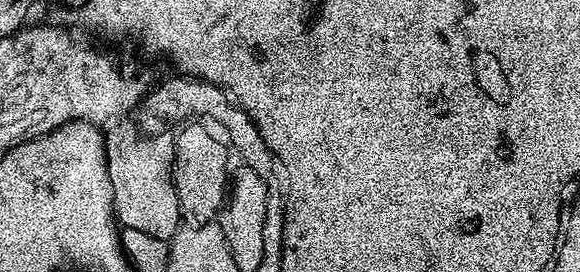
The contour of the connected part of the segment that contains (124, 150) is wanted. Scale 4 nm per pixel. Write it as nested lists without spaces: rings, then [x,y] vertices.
[[[118,121],[108,127],[103,141],[106,146],[107,169],[114,194],[116,221],[123,227],[170,241],[180,231],[183,211],[177,198],[170,131],[143,136],[133,125]]]

